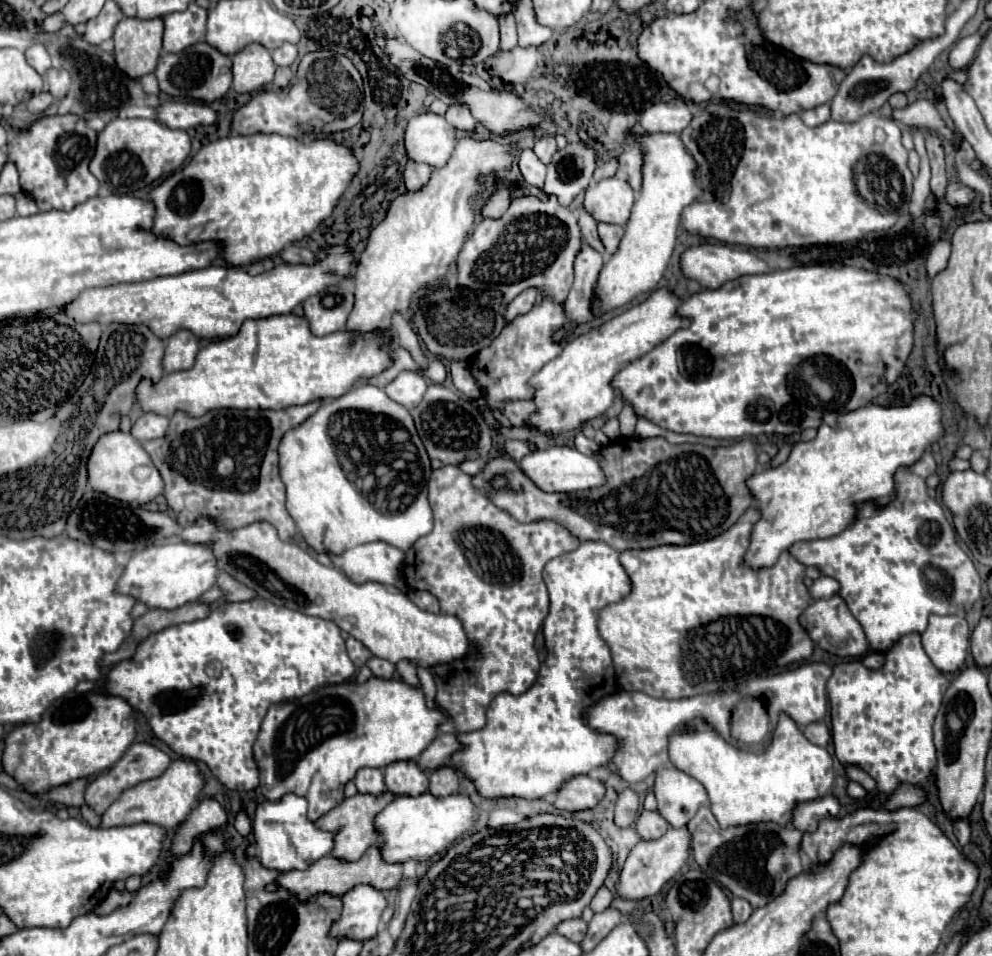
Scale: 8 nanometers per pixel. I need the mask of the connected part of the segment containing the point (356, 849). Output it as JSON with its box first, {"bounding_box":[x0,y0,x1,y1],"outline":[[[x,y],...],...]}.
{"bounding_box":[317,793,397,861],"outline":[[[357,793],[353,797],[345,797],[335,809],[331,809],[329,813],[325,813],[317,825],[321,829],[333,831],[335,833],[335,849],[333,849],[333,857],[339,857],[343,861],[357,861],[367,847],[375,845],[377,841],[381,841],[381,833],[375,827],[375,817],[381,809],[385,809],[385,805],[389,805],[397,795],[395,793],[381,793],[379,797],[369,795],[369,793]]]}

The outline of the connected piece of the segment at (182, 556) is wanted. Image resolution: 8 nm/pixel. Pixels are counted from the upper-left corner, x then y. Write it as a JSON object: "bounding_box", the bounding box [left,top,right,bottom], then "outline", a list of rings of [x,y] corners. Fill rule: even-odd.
{"bounding_box":[117,541,219,609],"outline":[[[187,541],[151,545],[131,557],[131,561],[127,563],[127,567],[117,583],[117,591],[133,595],[137,601],[149,605],[151,609],[177,609],[185,603],[199,599],[205,591],[209,591],[217,583],[217,575],[219,575],[219,567],[215,565],[215,557],[211,557],[211,545],[191,545]]]}

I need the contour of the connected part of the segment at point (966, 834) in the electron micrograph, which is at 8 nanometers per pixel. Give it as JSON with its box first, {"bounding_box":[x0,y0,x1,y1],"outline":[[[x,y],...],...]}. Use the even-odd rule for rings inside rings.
{"bounding_box":[953,819,971,845],"outline":[[[963,819],[953,821],[953,833],[955,833],[959,845],[965,845],[969,841],[969,837],[971,837],[971,829],[969,829],[969,825]]]}

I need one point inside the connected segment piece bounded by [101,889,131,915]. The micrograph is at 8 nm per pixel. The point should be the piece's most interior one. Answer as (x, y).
(115, 898)

